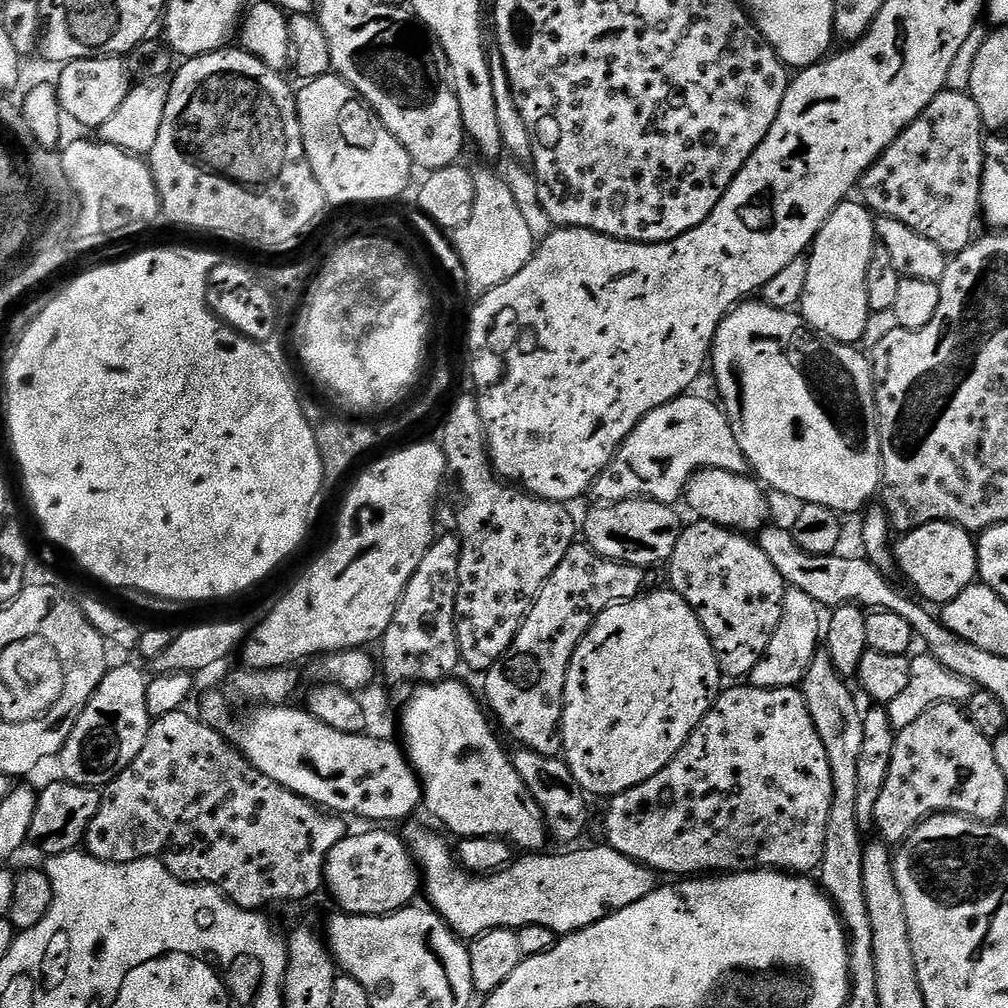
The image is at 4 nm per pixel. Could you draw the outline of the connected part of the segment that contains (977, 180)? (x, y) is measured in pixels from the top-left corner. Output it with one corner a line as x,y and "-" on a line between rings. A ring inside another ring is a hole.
967,91
940,92
922,110
922,114
887,150
878,157
866,170
860,180
858,192
861,192
863,203
876,216
889,216
898,222
906,222
910,230
918,230
922,238
930,238
934,246
943,252
955,254
966,250
973,243
976,232
976,220
981,219
980,199
982,198
982,174
984,173
984,142
986,129
978,106

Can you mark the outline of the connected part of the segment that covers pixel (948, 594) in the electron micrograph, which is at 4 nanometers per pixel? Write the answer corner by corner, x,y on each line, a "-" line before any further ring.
935,520
926,526
918,526
913,532
903,533
899,539
894,544
895,567
900,567
901,574
916,587
915,595
929,605
950,603
977,579
977,541
973,533
964,528
949,524
947,520

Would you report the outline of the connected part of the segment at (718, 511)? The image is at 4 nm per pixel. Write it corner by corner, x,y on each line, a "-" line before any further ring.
701,468
699,472
693,472
686,489
686,501
697,512
695,515
699,519
709,520
711,524
731,528
741,534
759,533
769,523
767,495
769,493
759,479
717,468

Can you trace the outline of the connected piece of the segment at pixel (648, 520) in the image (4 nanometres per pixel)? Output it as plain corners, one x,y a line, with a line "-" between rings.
637,498
617,504
601,503
596,507
600,508
590,509
584,520
582,516
582,536
588,547
599,556
617,560
620,564
633,564
635,568
645,570
651,570
655,564
667,565
671,560
682,531
680,516
673,505

